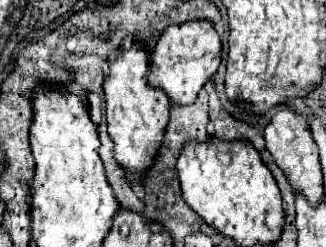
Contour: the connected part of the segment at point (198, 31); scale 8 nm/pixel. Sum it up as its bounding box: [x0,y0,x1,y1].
[149,20,221,104]

